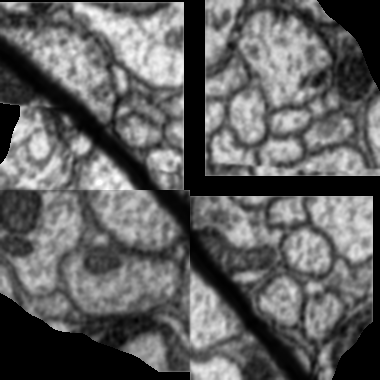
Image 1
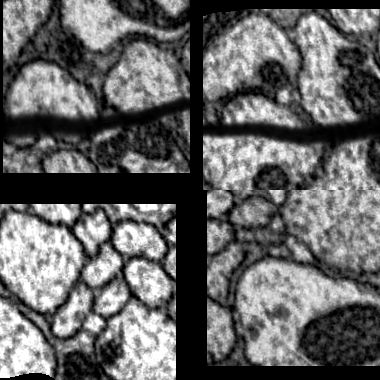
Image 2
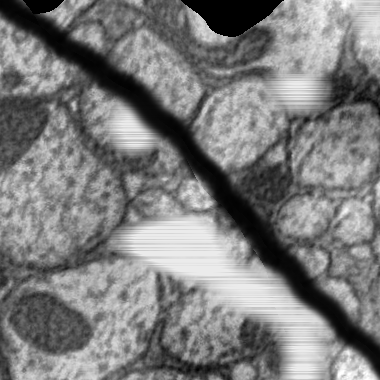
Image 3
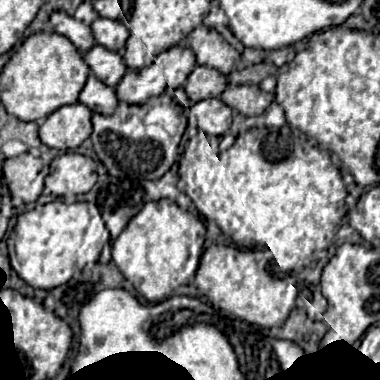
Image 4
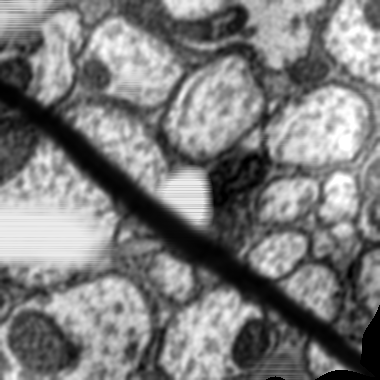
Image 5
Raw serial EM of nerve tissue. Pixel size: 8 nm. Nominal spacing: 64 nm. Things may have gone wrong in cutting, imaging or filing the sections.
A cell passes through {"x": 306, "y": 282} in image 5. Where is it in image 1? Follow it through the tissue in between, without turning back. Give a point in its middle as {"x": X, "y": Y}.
{"x": 354, "y": 208}

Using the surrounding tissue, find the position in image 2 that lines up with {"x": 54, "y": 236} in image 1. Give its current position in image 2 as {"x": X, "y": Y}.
{"x": 322, "y": 86}

